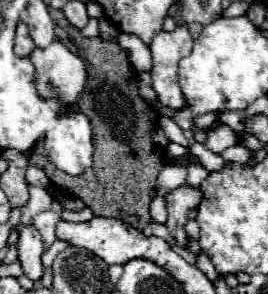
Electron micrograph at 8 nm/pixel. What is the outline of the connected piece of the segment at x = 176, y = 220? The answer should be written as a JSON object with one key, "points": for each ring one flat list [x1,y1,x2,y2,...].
{"points":[[184,185,182,189,174,189,166,195,168,203,168,231,176,239,176,243,184,249,188,249,188,235,186,235,186,221,188,221,188,211,196,209,202,201,202,191,200,189,190,189]]}

